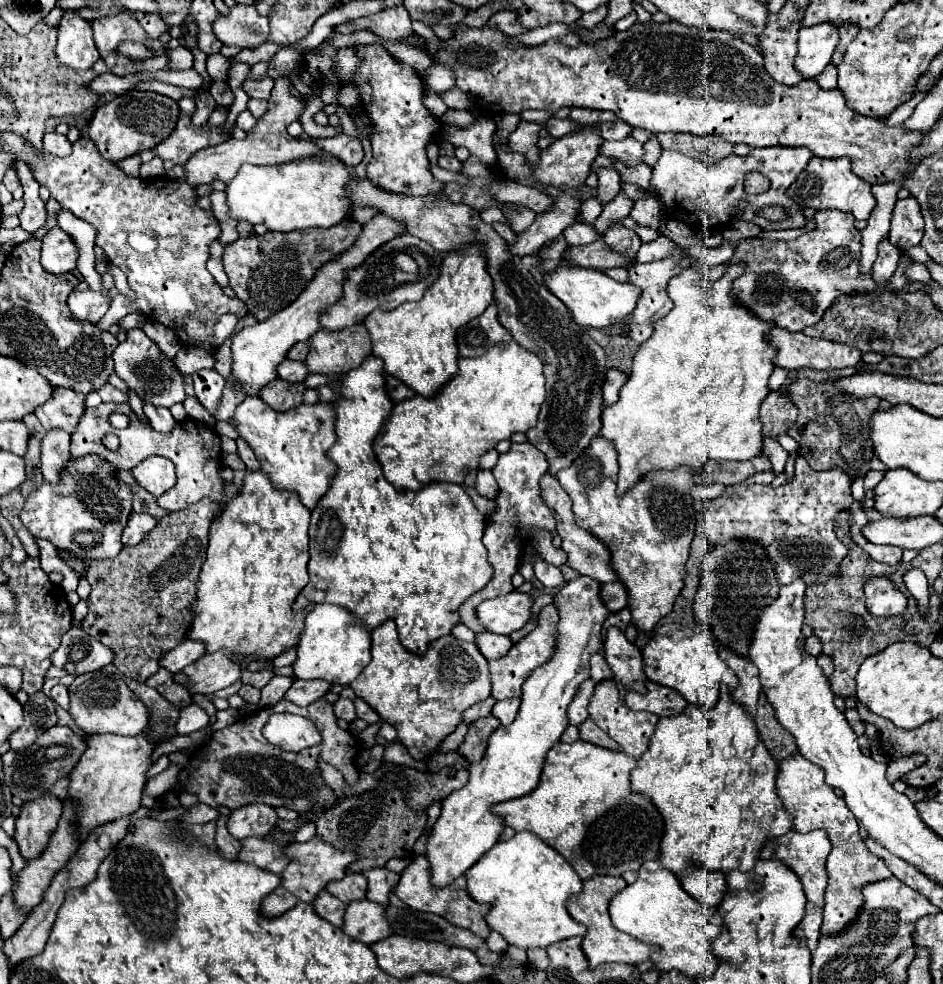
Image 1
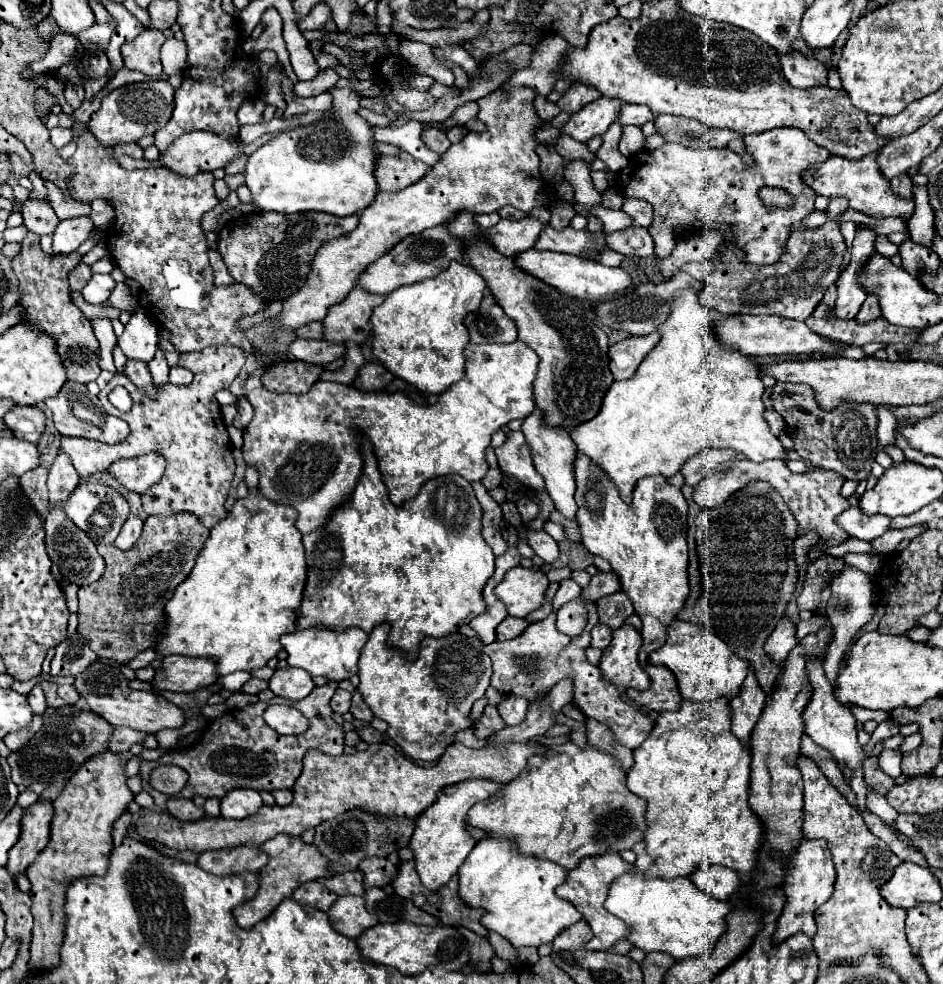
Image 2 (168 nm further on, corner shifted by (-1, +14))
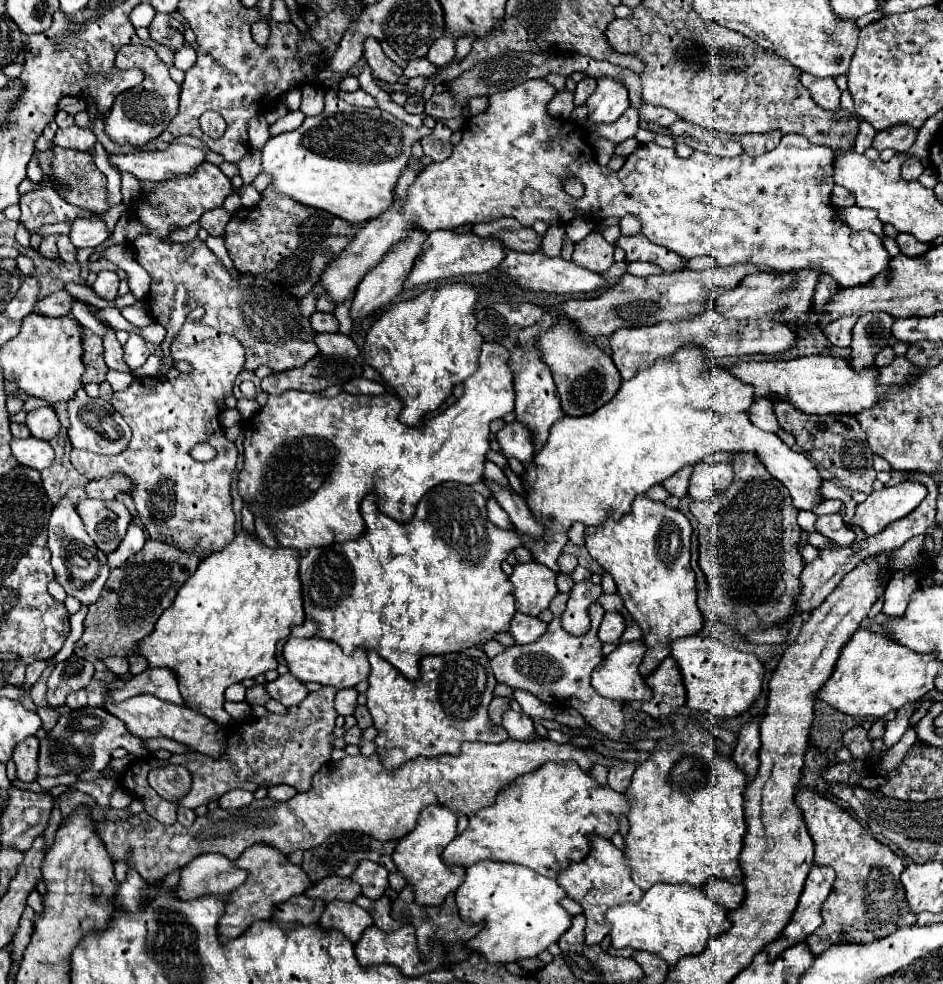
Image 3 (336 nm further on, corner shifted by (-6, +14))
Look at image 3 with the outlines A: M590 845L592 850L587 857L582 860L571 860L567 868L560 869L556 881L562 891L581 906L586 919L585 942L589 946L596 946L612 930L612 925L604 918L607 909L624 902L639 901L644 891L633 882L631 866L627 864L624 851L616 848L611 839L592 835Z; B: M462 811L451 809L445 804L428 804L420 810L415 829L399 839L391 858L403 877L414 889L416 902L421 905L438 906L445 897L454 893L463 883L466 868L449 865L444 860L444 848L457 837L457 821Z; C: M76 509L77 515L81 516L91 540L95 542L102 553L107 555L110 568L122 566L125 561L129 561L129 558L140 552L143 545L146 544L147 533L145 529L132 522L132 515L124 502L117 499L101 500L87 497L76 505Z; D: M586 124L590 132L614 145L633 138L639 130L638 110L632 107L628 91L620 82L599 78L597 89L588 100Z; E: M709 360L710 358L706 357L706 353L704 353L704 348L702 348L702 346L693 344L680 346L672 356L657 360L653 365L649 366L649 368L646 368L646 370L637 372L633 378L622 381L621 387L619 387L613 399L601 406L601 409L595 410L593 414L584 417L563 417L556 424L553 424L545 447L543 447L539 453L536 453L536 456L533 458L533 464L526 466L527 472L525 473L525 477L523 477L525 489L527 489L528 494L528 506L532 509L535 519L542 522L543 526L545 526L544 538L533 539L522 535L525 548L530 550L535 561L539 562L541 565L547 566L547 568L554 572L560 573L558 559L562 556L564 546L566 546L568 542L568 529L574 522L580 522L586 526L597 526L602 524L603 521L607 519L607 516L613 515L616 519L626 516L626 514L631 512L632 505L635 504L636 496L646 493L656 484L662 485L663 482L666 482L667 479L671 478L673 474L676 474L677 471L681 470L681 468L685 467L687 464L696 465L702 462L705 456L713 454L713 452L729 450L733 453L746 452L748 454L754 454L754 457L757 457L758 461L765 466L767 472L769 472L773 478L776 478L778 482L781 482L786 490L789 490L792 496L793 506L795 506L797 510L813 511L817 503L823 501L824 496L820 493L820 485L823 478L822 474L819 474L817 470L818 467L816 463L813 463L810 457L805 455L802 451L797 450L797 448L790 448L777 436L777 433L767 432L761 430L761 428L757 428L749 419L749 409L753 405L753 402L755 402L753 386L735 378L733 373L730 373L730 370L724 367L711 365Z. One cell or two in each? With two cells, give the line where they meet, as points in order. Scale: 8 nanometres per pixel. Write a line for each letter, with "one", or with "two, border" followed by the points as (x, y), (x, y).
A: one
B: one
C: two, border (131, 521), (121, 541), (107, 555)
D: two, border (631, 107), (615, 121), (590, 128)
E: one

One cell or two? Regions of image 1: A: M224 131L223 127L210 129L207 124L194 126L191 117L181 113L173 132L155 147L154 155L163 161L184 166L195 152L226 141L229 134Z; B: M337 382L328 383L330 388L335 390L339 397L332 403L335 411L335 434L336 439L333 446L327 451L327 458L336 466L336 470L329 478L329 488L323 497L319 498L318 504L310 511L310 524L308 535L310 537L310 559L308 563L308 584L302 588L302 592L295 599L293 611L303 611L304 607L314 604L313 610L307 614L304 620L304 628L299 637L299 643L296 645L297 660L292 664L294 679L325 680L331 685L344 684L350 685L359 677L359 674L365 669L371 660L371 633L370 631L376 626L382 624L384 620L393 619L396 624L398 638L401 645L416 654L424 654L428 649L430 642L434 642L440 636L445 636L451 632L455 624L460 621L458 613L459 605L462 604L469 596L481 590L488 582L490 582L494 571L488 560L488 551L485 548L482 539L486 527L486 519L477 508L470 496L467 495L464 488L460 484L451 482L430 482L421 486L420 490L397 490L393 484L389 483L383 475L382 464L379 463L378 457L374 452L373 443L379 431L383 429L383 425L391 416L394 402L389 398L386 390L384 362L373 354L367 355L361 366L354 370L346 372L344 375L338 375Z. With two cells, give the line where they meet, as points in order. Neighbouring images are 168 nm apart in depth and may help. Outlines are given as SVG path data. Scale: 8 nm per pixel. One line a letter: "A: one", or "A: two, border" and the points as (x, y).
A: one
B: two, border (314, 605), (328, 602), (342, 606), (356, 614), (370, 630)

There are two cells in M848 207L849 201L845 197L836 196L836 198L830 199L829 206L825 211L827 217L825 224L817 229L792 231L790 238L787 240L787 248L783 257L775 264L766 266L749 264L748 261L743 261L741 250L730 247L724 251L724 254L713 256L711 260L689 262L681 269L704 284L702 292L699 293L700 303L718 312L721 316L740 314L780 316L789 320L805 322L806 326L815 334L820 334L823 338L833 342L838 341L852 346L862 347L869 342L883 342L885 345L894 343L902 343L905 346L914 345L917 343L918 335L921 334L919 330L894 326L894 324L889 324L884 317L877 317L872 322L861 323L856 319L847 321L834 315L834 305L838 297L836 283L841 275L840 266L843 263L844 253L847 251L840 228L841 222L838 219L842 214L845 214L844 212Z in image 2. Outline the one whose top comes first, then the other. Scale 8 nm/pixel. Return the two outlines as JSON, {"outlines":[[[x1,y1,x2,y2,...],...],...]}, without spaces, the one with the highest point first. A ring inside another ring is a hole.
{"outlines":[[[845,197,830,199,825,211,825,224,817,229,792,231,783,257,775,264,749,264,748,261,743,261,741,250,730,247,724,254,713,256,711,260,689,262,681,269,704,284,699,293,700,303,721,316,775,315,805,322,821,302,828,286,836,284,841,275,840,266,847,247,838,219,848,207,849,201]],[[832,284,831,286,828,286,825,293,823,293,823,297,819,305,816,306,814,312,806,318,806,326,808,326,812,332,815,332,815,334,820,334,823,338,829,339,833,342,838,341,846,345,859,347,869,344,869,342,883,342,885,345,902,343,905,346,917,343,917,339,919,338,918,335,921,334,921,331,894,326,894,324,889,324,888,320,884,317,877,317,874,321,865,323,858,322,856,319,848,321,839,319,834,315,834,305,837,297,837,285]]]}

